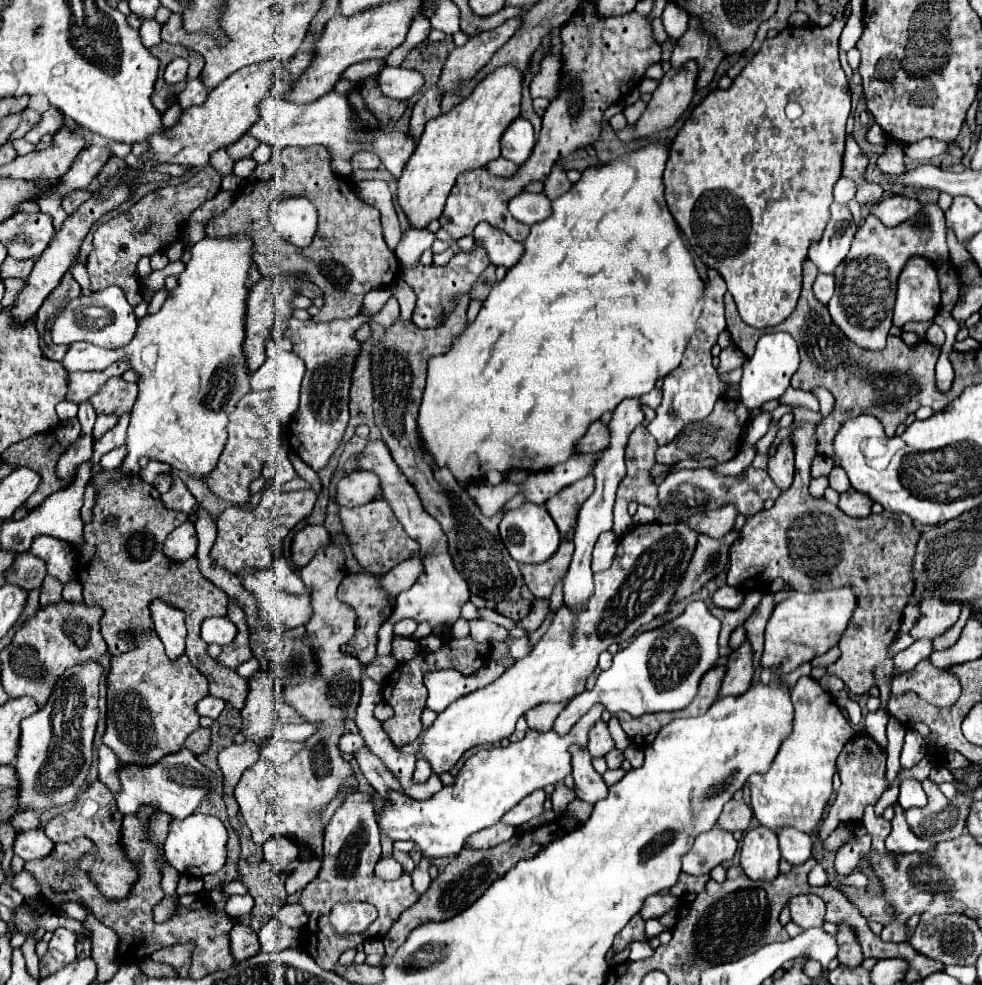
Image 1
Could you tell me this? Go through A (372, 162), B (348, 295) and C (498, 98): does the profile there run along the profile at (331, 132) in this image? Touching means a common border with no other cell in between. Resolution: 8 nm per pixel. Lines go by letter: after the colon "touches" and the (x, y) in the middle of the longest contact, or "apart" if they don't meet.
A: touches (366, 150)
B: touches (341, 176)
C: touches (407, 160)

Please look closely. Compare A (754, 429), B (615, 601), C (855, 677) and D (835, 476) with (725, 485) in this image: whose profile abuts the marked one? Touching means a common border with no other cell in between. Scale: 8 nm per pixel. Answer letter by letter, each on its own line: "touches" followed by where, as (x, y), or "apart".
A: apart
B: touches (668, 523)
C: touches (755, 514)
D: apart

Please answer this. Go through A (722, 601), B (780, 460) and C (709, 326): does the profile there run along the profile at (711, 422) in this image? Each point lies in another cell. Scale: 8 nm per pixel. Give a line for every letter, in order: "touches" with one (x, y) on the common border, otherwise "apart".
A: apart
B: apart
C: touches (692, 423)

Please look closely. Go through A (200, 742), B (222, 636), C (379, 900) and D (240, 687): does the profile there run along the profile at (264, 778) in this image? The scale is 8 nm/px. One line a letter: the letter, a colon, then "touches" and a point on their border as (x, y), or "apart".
A: apart
B: apart
C: touches (323, 841)
D: apart

